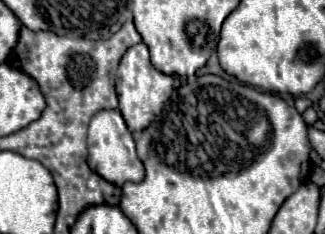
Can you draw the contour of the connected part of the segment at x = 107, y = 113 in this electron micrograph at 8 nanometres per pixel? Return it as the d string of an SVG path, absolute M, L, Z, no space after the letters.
M100 110L96 116L92 116L88 128L88 166L104 180L122 188L124 182L140 182L144 178L144 166L138 160L132 144L128 144L128 138L120 134L114 122L116 116L122 116L120 110Z

